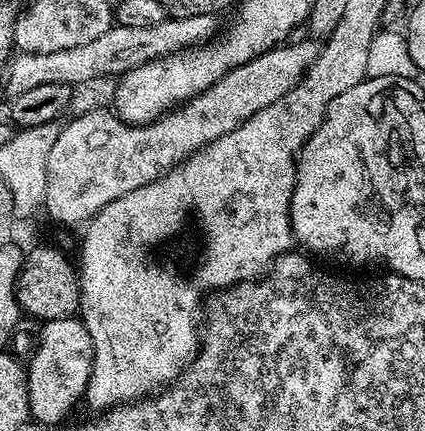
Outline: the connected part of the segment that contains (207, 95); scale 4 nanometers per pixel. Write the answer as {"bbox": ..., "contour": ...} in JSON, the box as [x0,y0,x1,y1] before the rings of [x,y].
{"bbox":[42,40,320,225],"contour":[[[314,40],[295,41],[275,46],[265,51],[249,63],[241,63],[233,71],[229,71],[213,87],[209,87],[191,101],[185,101],[174,111],[157,118],[149,125],[130,125],[125,123],[114,112],[95,109],[92,113],[83,113],[71,122],[64,124],[49,153],[47,176],[42,179],[44,187],[43,206],[55,221],[63,225],[79,225],[91,220],[109,203],[121,199],[121,195],[129,195],[129,191],[137,191],[145,183],[155,181],[162,173],[166,173],[172,165],[180,162],[190,153],[196,153],[203,145],[213,143],[213,139],[221,139],[221,135],[229,135],[241,123],[249,120],[261,107],[269,107],[269,103],[277,103],[307,74],[319,57],[320,46]]]}

